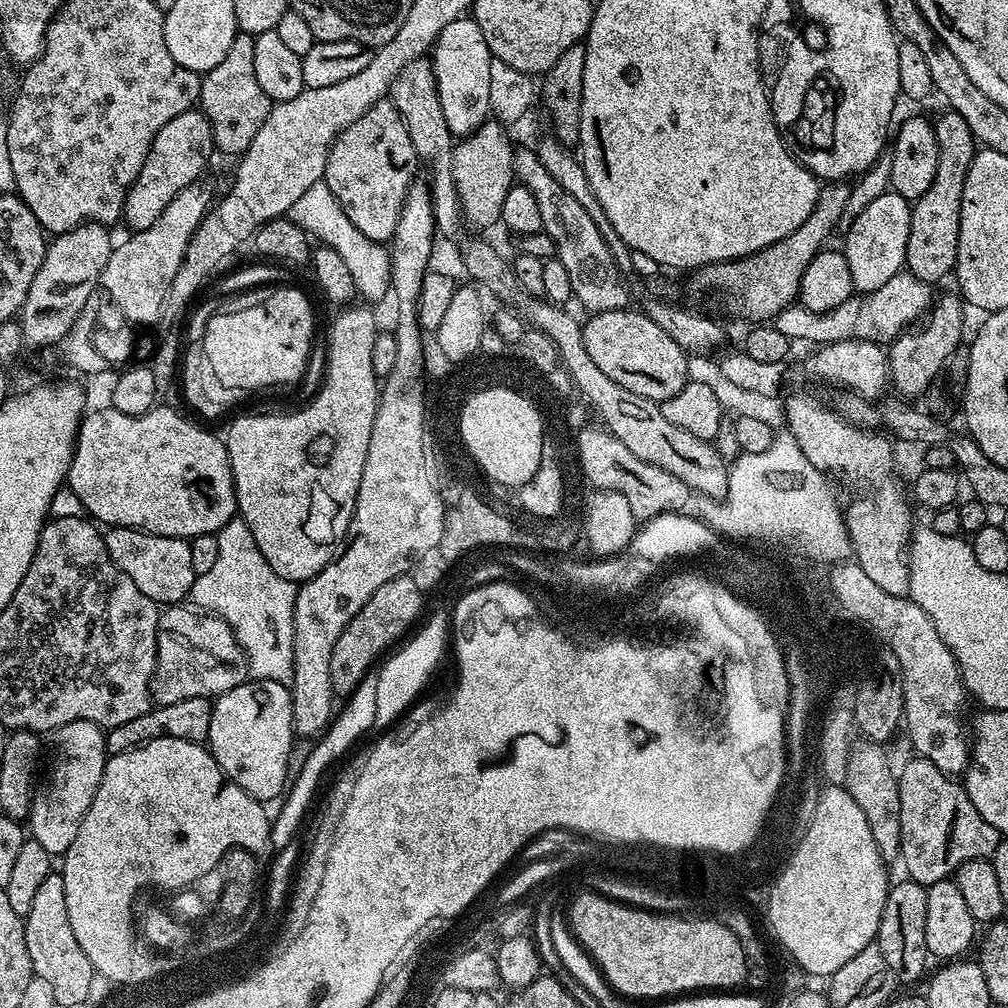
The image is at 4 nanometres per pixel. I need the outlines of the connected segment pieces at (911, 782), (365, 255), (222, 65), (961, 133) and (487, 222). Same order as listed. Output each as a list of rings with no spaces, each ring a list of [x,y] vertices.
[[[913,755],[912,760],[899,769],[897,786],[898,798],[901,800],[901,844],[900,860],[906,871],[907,879],[925,886],[933,884],[937,878],[948,878],[955,873],[958,866],[971,860],[986,860],[1000,845],[1001,835],[978,810],[974,810],[974,802],[970,802],[968,792],[959,779],[947,776],[934,762],[924,756]]]
[[[323,182],[310,186],[302,198],[294,202],[290,219],[309,237],[316,239],[317,236],[323,247],[335,250],[342,257],[342,262],[346,262],[350,275],[354,277],[354,286],[361,297],[364,295],[368,300],[380,300],[389,295],[392,283],[389,249],[383,243],[366,238],[366,234],[362,234],[362,230],[358,230],[358,226],[346,218],[343,204],[334,198],[332,191]]]
[[[237,31],[226,58],[222,58],[214,70],[203,73],[200,81],[198,108],[210,122],[213,145],[233,158],[243,154],[254,141],[274,105],[262,86],[258,86],[258,78],[254,75],[255,41],[255,36]]]
[[[944,110],[940,117],[935,117],[934,127],[938,138],[938,174],[934,174],[930,190],[912,204],[910,238],[906,242],[904,259],[907,271],[931,285],[943,276],[951,277],[956,267],[962,186],[966,186],[966,174],[978,151],[974,134],[970,126],[966,126],[966,118],[962,118],[962,114]]]
[[[489,118],[468,136],[463,137],[452,149],[454,186],[460,199],[460,214],[465,225],[488,228],[501,223],[502,202],[514,187],[516,180],[516,153],[514,143],[504,133],[505,125],[495,118]]]

